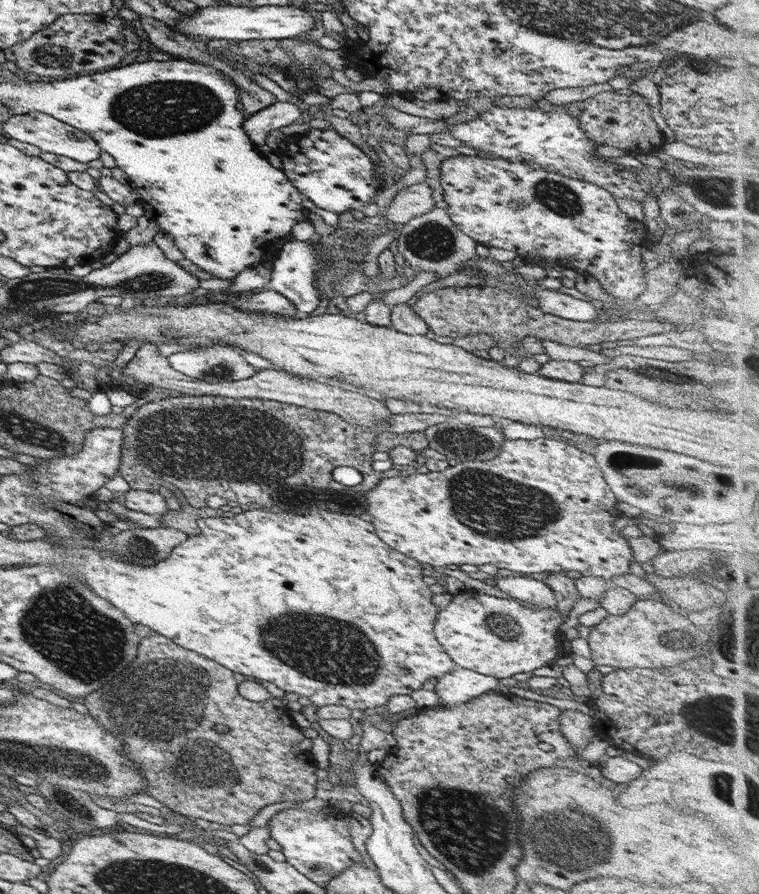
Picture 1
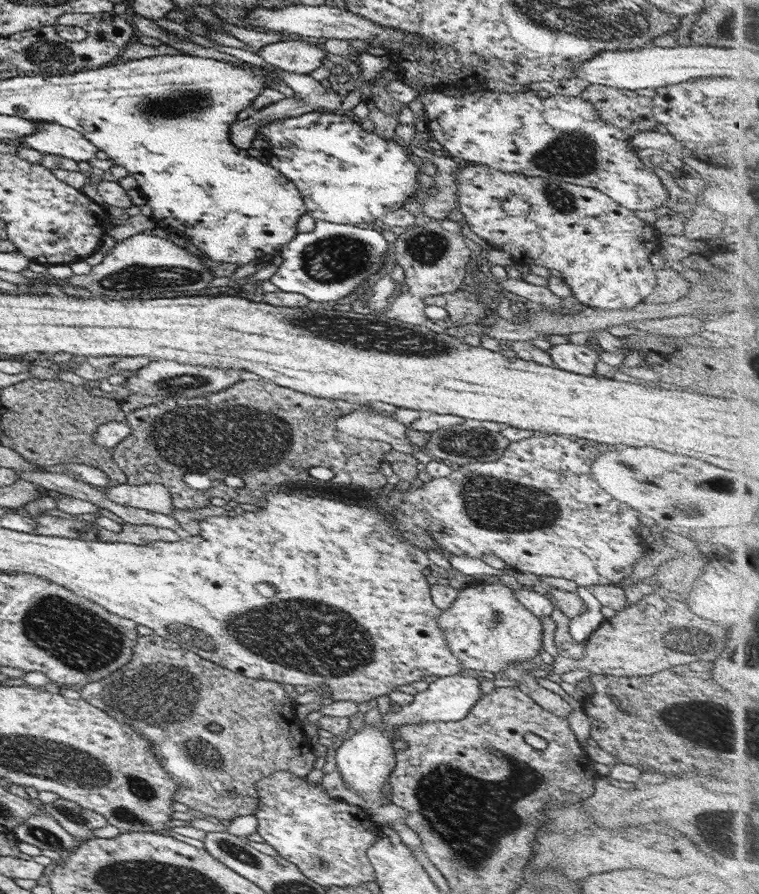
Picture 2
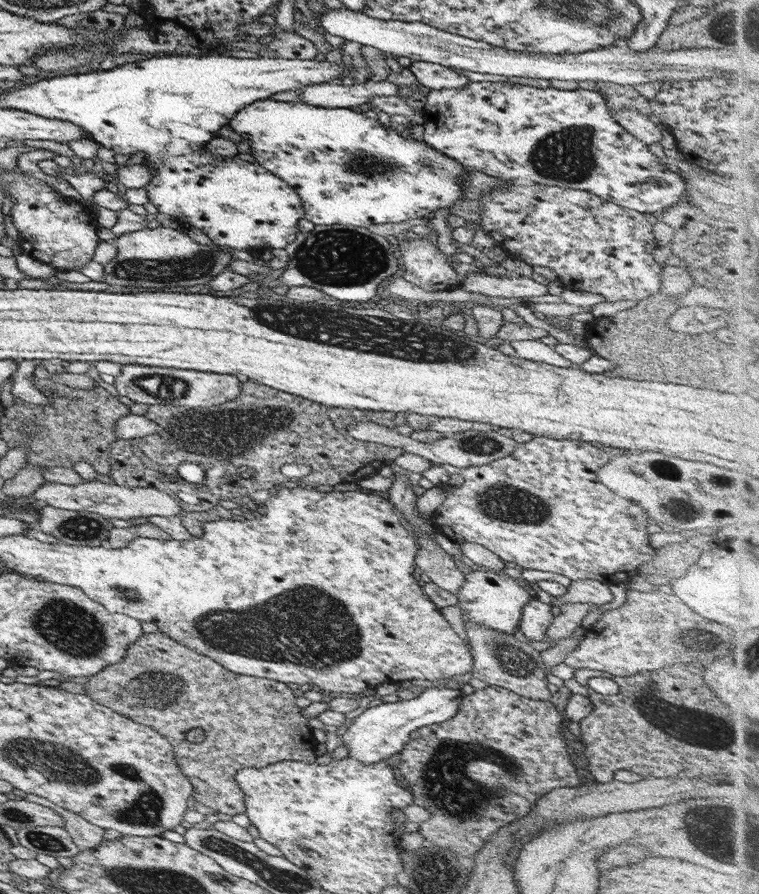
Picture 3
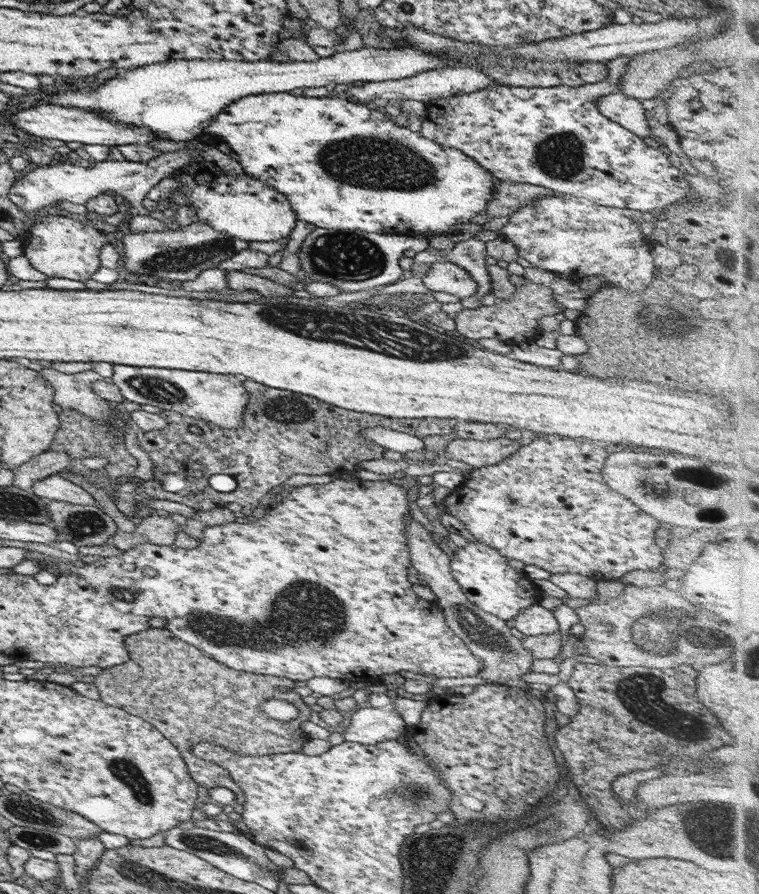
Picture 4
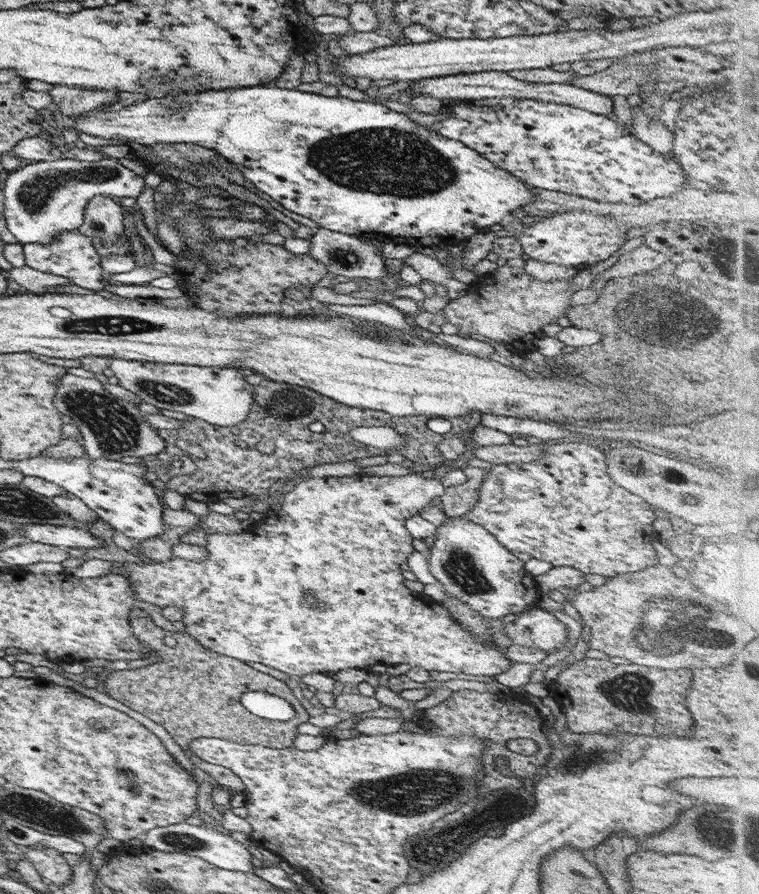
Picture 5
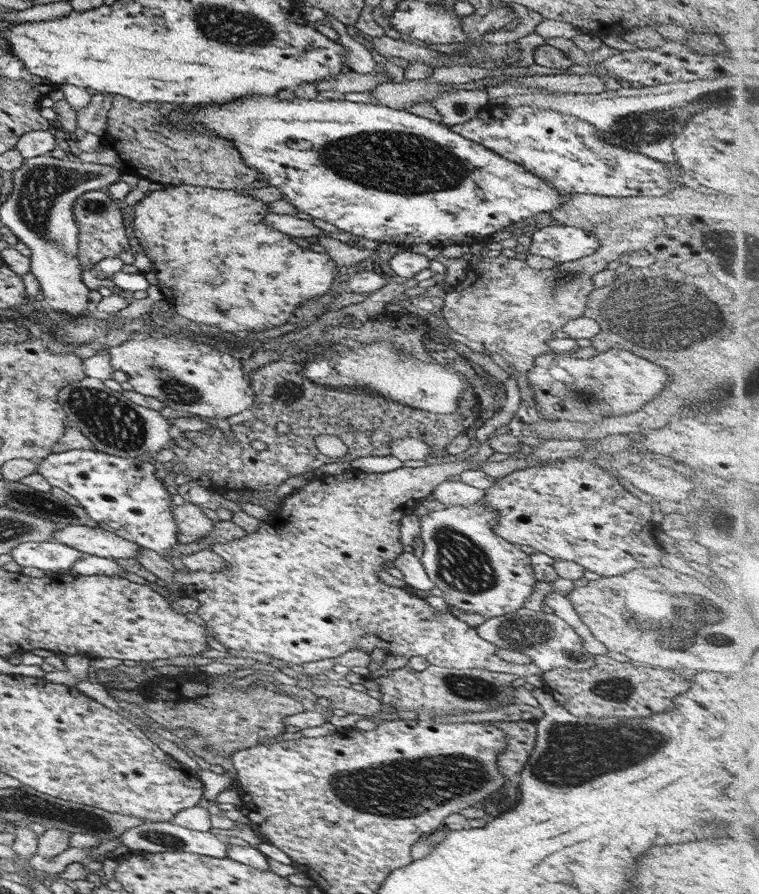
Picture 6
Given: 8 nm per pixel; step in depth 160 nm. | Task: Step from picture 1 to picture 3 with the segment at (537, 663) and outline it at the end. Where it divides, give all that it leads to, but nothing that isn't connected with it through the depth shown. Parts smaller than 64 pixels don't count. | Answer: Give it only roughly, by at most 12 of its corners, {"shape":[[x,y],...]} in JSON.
{"shape":[[471,569],[456,596],[465,616],[510,635],[533,598],[503,571]]}

